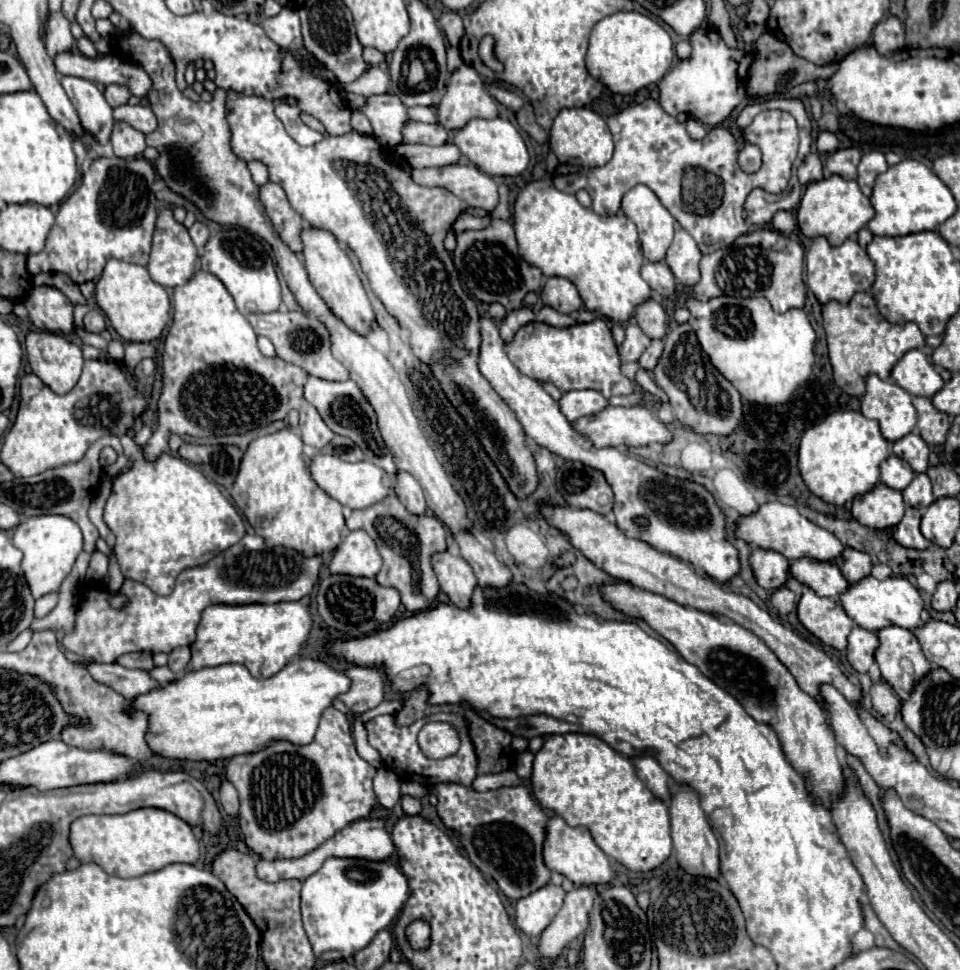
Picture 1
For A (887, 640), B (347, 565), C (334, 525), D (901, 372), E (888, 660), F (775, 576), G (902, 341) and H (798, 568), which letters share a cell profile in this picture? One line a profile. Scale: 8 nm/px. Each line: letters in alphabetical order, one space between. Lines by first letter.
A E
B
C
D
F
G
H

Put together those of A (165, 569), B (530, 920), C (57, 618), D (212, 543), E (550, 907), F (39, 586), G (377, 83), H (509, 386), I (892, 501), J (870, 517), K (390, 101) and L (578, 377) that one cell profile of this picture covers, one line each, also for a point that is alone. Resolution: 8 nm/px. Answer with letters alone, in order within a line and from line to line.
A D
B E
C
F
G
H
I J
K
L

